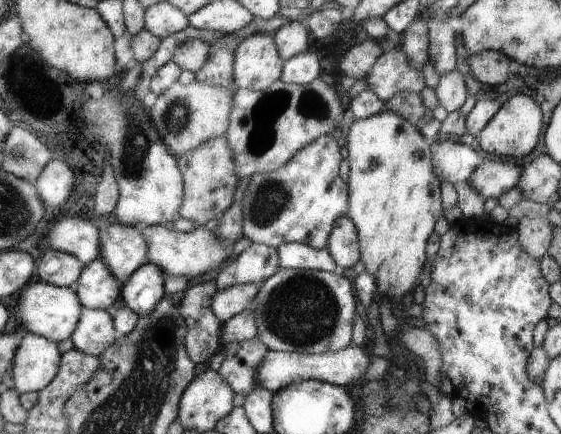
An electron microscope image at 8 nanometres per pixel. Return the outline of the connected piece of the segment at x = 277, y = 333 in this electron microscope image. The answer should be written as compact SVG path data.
M280 268L260 283L252 301L257 335L269 350L322 354L351 345L355 321L353 285L339 272Z

